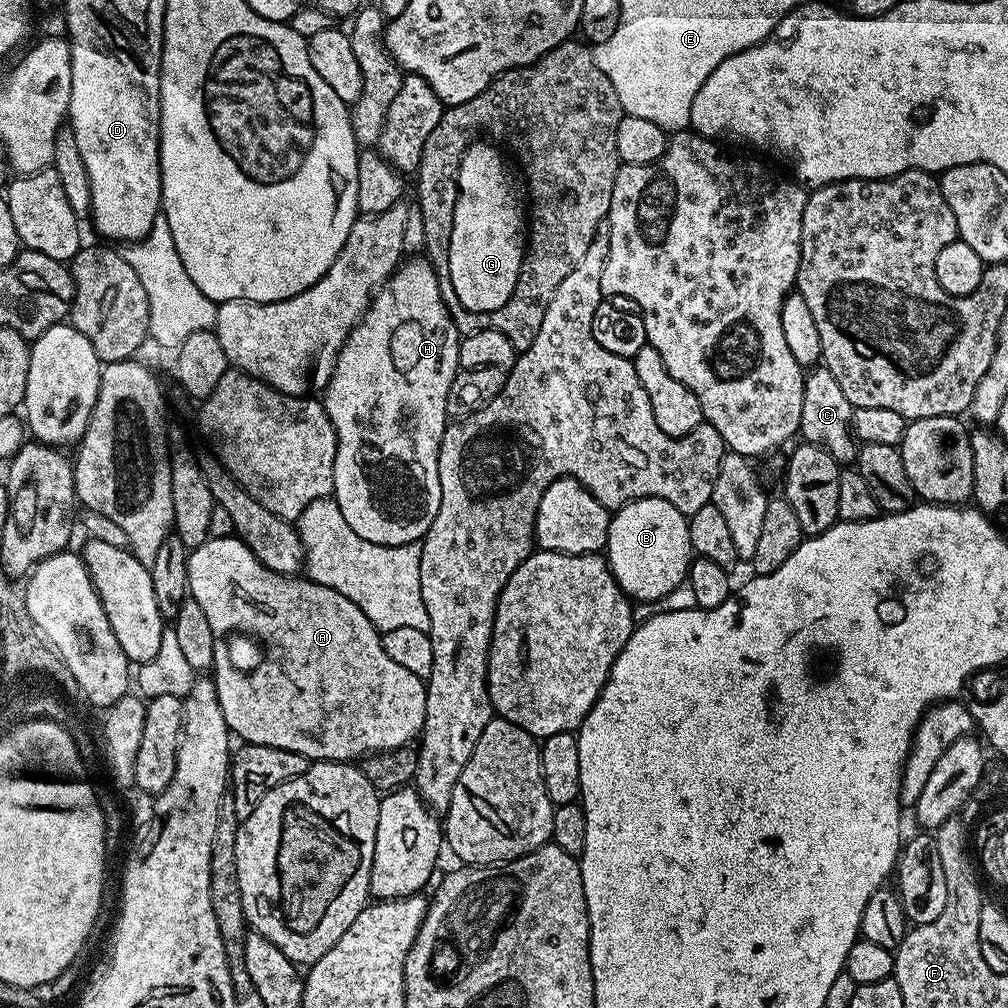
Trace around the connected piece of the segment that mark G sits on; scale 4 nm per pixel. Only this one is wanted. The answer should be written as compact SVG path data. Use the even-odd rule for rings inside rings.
M487 143L469 144L460 159L460 169L456 175L456 209L448 239L448 281L452 284L452 292L466 311L478 313L508 307L508 301L512 299L512 292L522 275L520 263L526 251L526 208L520 205L521 189L520 192L516 189L516 180L499 152L501 149L495 143Z

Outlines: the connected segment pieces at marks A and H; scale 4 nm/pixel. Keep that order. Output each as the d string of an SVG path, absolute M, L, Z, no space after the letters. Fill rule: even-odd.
M235 534L226 538L211 538L209 543L191 549L188 553L188 567L191 599L196 600L204 608L206 619L213 626L213 658L218 663L218 668L220 666L220 676L218 675L216 685L218 702L222 706L222 718L226 718L226 726L233 737L241 736L239 739L245 744L290 750L294 754L302 754L309 762L321 760L356 762L373 754L391 754L403 749L411 740L413 743L424 731L428 693L425 681L390 659L390 654L382 650L381 633L370 622L370 618L366 618L366 614L362 614L362 610L358 610L358 606L350 602L350 598L338 594L338 590L330 590L330 586L322 586L303 575L283 576L262 566L262 562L254 558L252 551Z
M408 258L400 267L384 281L377 291L370 307L364 311L360 323L349 332L344 340L342 350L336 359L332 377L328 387L323 389L322 403L330 422L336 431L336 453L334 454L334 499L338 502L338 510L342 510L342 518L346 518L350 530L358 534L358 538L366 538L366 542L374 542L382 546L402 546L423 541L430 530L430 522L434 522L434 514L438 514L438 506L442 502L442 486L438 482L438 450L444 437L444 429L450 423L448 414L448 391L450 382L454 382L460 368L458 350L462 334L452 321L446 302L438 290L436 269L427 258Z

